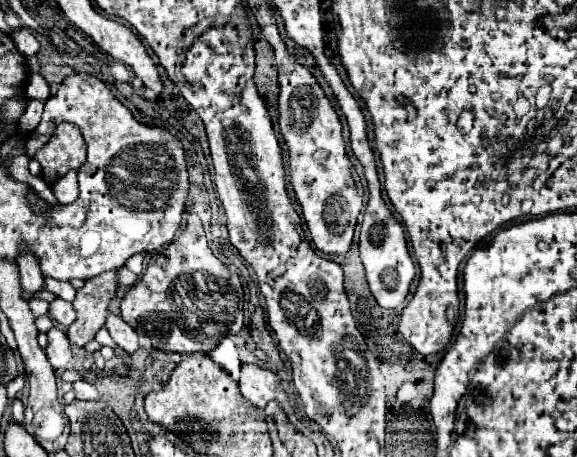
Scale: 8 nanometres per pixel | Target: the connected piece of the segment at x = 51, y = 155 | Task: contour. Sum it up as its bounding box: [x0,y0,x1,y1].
[34,123,86,183]

